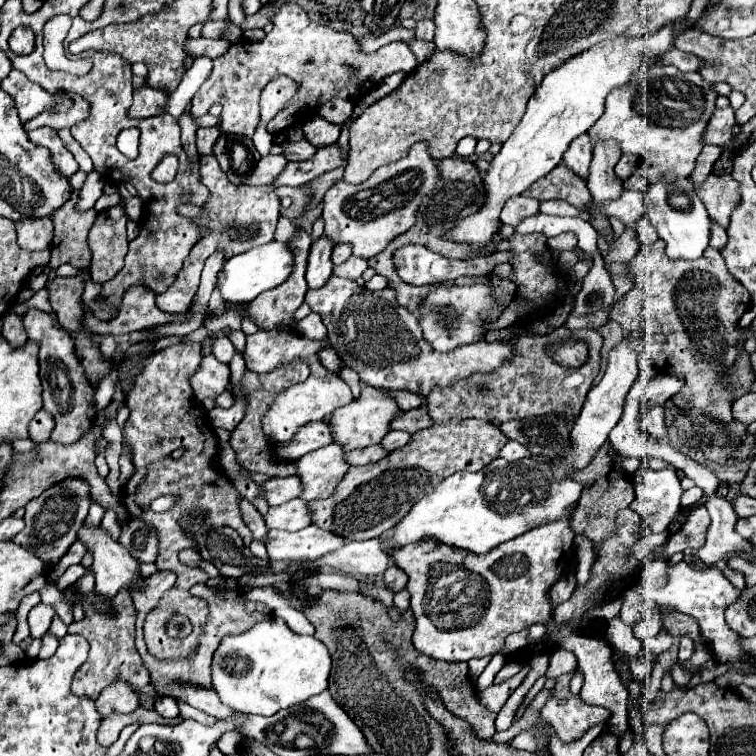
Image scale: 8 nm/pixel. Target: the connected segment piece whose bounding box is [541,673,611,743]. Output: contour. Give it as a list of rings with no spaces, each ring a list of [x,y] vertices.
[[[565,673],[557,679],[557,695],[545,703],[541,709],[541,717],[551,723],[561,737],[561,741],[575,741],[579,739],[589,727],[597,723],[605,723],[611,713],[603,707],[593,707],[581,701],[577,695],[571,695],[569,691],[571,673]]]

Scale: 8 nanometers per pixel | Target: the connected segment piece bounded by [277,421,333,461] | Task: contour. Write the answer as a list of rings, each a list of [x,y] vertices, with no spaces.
[[[313,421],[309,425],[303,425],[291,441],[281,443],[277,447],[277,457],[279,459],[289,459],[289,461],[297,461],[299,457],[303,457],[309,451],[315,451],[319,447],[325,447],[333,443],[333,433],[327,421]]]

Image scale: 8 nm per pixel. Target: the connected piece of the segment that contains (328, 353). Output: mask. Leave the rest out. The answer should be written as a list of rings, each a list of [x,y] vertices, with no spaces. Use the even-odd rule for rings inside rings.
[[[325,347],[325,349],[321,349],[319,353],[317,353],[317,357],[319,357],[319,361],[329,369],[329,371],[339,371],[339,367],[343,365],[341,363],[341,359],[339,359],[339,355],[337,355],[337,351],[333,351],[333,349],[329,349],[329,347]]]

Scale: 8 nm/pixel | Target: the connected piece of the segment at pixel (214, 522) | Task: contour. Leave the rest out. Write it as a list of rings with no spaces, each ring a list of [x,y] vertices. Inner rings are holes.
[[[181,341],[163,351],[151,353],[149,357],[143,357],[141,373],[131,377],[127,399],[131,415],[123,425],[123,443],[127,445],[131,453],[131,463],[135,467],[131,479],[123,485],[123,503],[131,519],[142,519],[157,529],[161,539],[159,555],[155,562],[157,568],[161,571],[173,571],[177,575],[177,587],[163,595],[161,603],[155,607],[155,611],[151,611],[145,623],[145,639],[149,651],[153,651],[157,659],[187,659],[189,655],[193,655],[201,637],[201,627],[205,627],[209,619],[209,605],[205,605],[203,599],[191,597],[187,591],[195,584],[207,583],[209,575],[197,565],[185,565],[179,561],[181,549],[197,551],[197,539],[193,539],[193,535],[189,535],[189,531],[181,527],[181,519],[185,515],[203,515],[205,527],[233,527],[241,535],[241,539],[245,539],[245,545],[251,545],[253,541],[249,527],[245,527],[245,521],[241,519],[239,501],[243,497],[231,485],[227,475],[217,467],[217,435],[211,429],[209,417],[191,389],[189,379],[195,375],[201,361],[203,345],[193,341]],[[179,447],[185,447],[187,453],[175,461],[169,453]],[[165,493],[181,495],[179,505],[167,513],[153,513],[149,509],[151,501]],[[173,611],[179,611],[191,619],[191,635],[183,639],[171,639],[165,633],[165,621]]]

